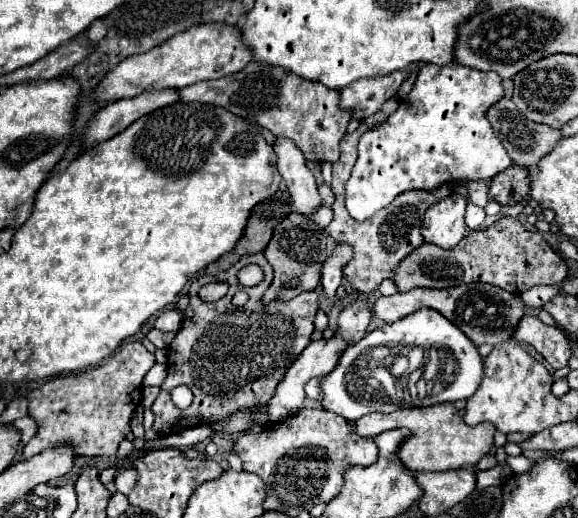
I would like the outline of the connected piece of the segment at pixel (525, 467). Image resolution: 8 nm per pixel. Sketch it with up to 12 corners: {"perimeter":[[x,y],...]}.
{"perimeter":[[524,455],[508,457],[514,473],[528,473],[538,461]]}

